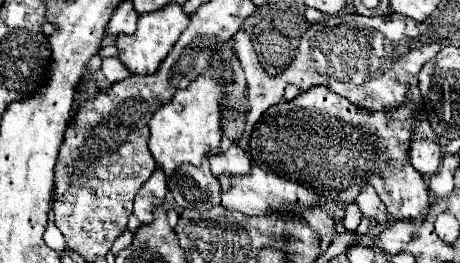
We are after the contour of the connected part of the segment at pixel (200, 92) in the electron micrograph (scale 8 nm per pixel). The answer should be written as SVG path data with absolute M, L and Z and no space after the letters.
M209 66L205 74L201 74L197 80L193 80L193 84L189 84L189 88L177 90L175 96L167 104L161 104L161 108L153 114L149 122L151 128L149 150L157 166L161 166L167 176L171 176L171 172L185 162L201 164L209 150L219 148L223 98L225 98L225 78L221 74L215 74L215 68Z

